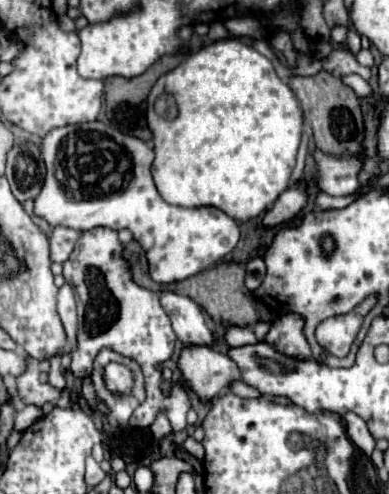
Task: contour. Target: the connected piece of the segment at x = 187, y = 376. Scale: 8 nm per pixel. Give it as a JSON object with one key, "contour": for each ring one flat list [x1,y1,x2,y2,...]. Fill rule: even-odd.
{"contour":[[185,345,177,367,187,387,201,399,213,401,241,379,237,365,209,345]]}

